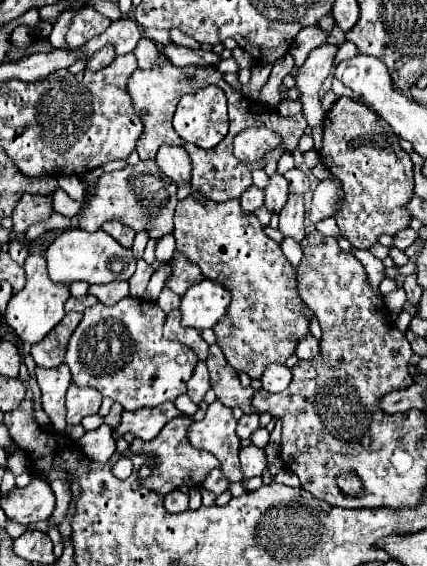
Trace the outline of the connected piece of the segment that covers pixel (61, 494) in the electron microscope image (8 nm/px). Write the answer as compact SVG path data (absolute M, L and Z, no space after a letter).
M57 479L51 482L50 486L56 498L56 506L48 521L59 526L67 513L71 501L70 484Z

